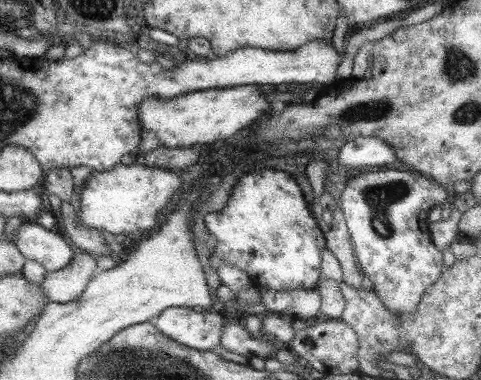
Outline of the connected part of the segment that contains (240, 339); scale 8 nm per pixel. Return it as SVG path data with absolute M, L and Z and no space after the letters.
M238 324L224 326L223 336L220 336L220 347L228 352L240 354L247 360L252 356L258 356L261 359L272 357L276 351L270 342L255 340Z

